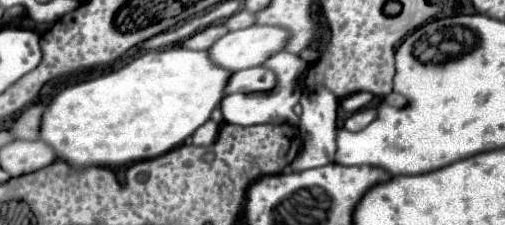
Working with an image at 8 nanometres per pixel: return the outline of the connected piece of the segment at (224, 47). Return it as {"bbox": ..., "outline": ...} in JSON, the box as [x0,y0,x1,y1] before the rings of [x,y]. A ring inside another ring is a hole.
{"bbox":[209,25,289,71],"outline":[[[251,25],[247,29],[229,31],[215,47],[209,49],[209,55],[221,67],[229,71],[241,71],[249,67],[263,65],[269,57],[283,51],[289,41],[289,31],[273,25]]]}

